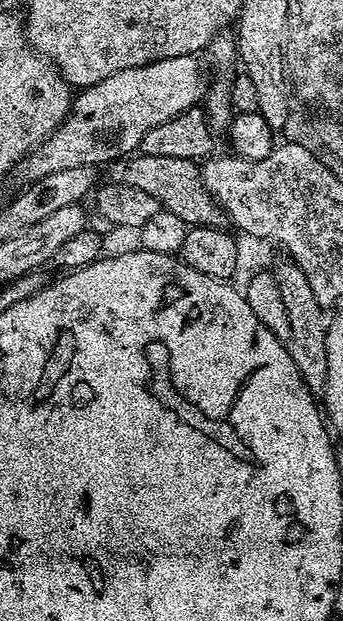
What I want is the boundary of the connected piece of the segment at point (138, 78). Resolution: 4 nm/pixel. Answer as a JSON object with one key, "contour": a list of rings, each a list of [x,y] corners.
{"contour":[[[195,55],[155,60],[146,66],[118,70],[118,74],[110,74],[110,78],[102,78],[102,82],[77,91],[71,112],[61,119],[60,124],[43,142],[28,153],[27,179],[34,181],[58,170],[70,170],[70,166],[107,166],[114,160],[123,160],[129,154],[135,153],[142,138],[146,138],[146,134],[150,134],[154,126],[162,126],[162,122],[188,111],[189,108],[197,107],[205,99],[204,72],[196,60],[198,59]]]}

